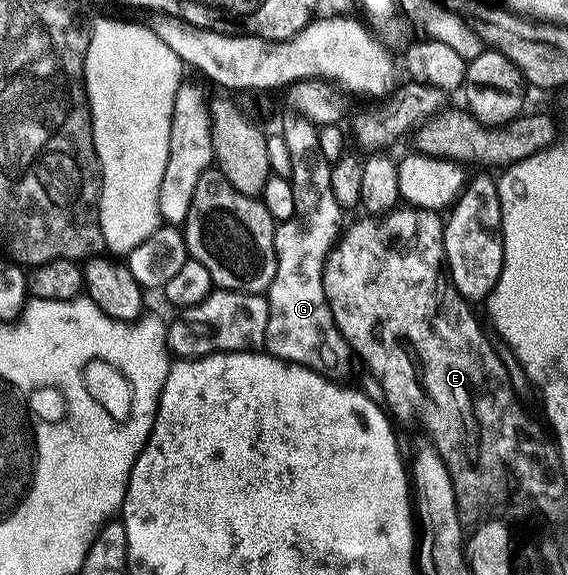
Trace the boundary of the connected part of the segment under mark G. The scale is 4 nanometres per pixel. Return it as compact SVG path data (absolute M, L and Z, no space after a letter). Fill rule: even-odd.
M292 114L292 117L284 124L282 135L286 142L286 150L290 150L293 216L285 224L281 223L276 230L276 269L274 282L270 282L266 293L268 321L263 347L267 355L277 356L279 360L286 360L289 364L301 364L307 368L313 368L321 376L342 378L340 376L347 374L352 360L354 364L354 353L338 330L328 309L324 293L324 263L328 261L328 255L336 247L338 237L341 235L342 210L334 198L332 189L333 165L322 154L320 128L304 115Z

